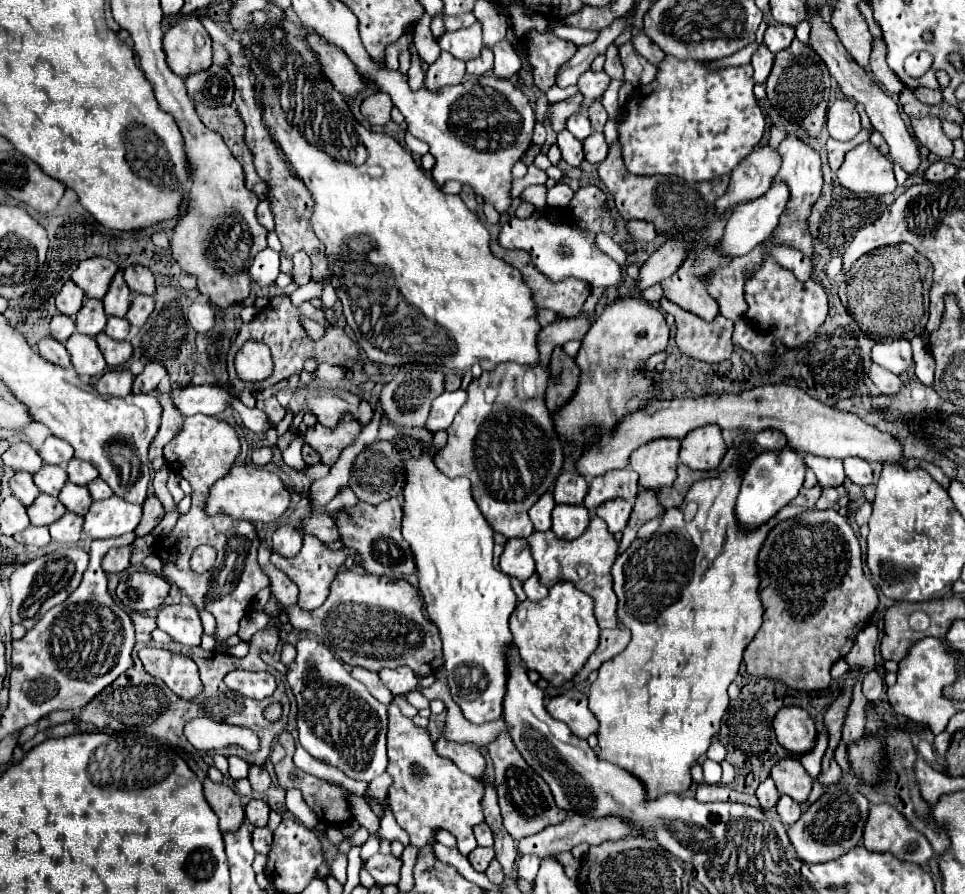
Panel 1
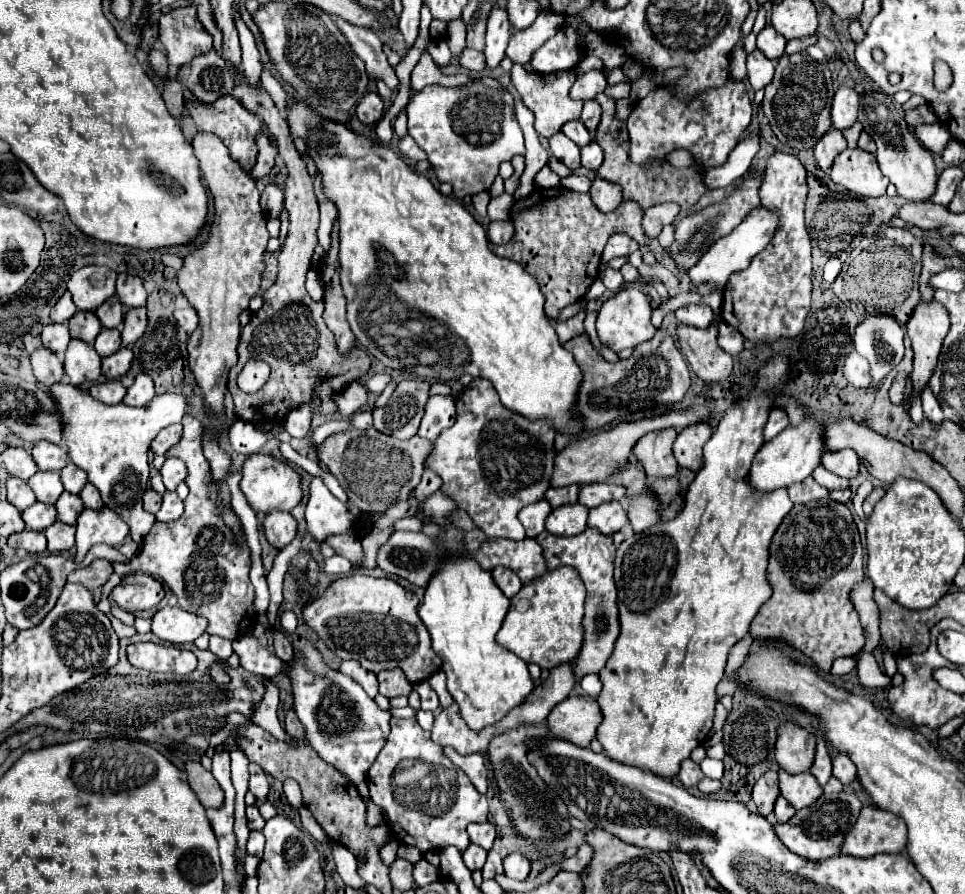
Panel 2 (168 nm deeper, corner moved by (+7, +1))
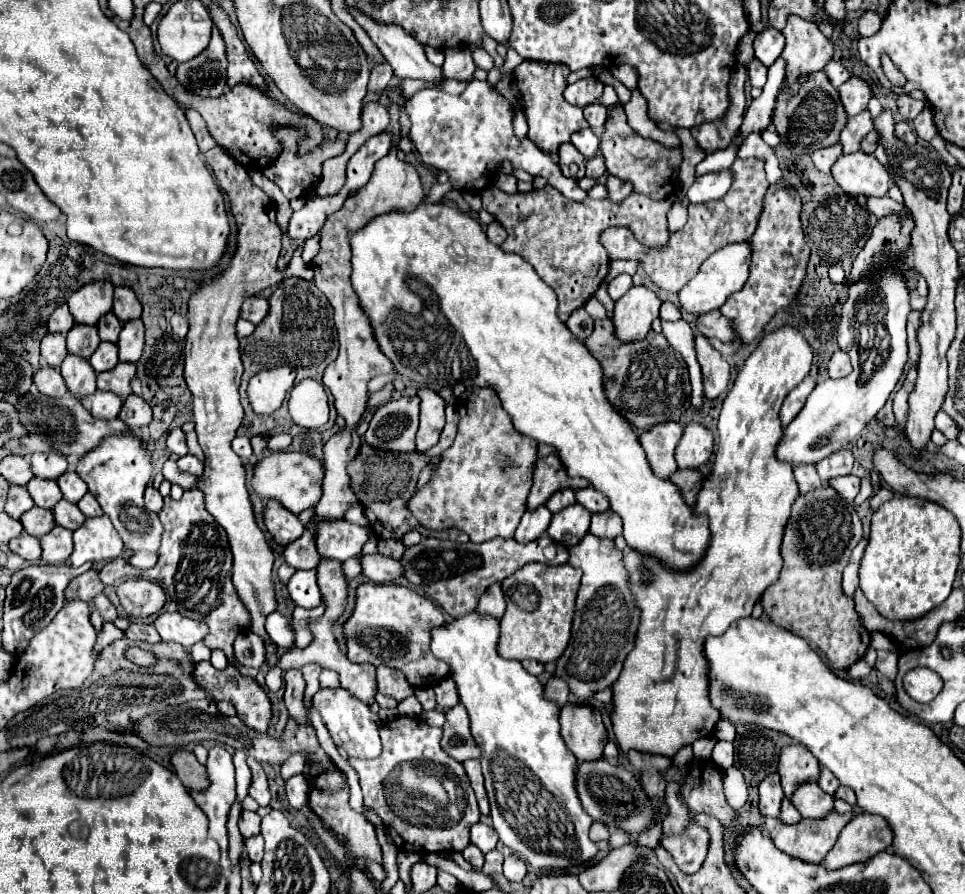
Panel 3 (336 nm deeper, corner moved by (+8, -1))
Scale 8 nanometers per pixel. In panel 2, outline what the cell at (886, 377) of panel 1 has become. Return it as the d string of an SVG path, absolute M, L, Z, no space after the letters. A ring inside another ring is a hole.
M849 353L843 365L843 375L855 385L855 387L869 387L871 383L871 371L869 363L859 353Z

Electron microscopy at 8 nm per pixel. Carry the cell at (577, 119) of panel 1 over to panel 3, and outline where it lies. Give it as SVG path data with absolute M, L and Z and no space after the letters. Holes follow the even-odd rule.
M590 127L576 131L576 133L570 137L570 141L572 141L572 145L574 145L586 159L594 157L596 151L598 151L598 145L600 145L598 137L594 135L594 131L592 131Z

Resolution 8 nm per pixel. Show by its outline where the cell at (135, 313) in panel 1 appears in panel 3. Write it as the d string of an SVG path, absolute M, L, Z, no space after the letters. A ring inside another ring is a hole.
M132 319L132 321L126 321L122 325L118 347L120 347L120 361L134 363L140 359L142 347L144 347L144 323L142 323L142 319Z

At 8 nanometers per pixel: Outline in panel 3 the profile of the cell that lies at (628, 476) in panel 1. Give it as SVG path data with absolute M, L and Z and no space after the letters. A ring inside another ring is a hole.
M592 487L578 489L576 491L576 501L580 505L584 505L590 513L602 513L602 511L608 509L608 497L602 495L600 491L594 491Z

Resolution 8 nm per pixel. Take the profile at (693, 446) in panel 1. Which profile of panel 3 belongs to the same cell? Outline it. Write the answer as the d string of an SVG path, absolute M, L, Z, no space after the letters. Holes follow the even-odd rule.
M702 423L684 425L682 439L676 447L676 463L678 469L698 469L706 465L714 451L712 433Z

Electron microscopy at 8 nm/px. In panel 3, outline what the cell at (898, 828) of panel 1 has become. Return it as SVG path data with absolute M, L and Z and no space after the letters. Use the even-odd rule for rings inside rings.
M858 813L840 833L836 845L826 855L824 865L828 869L840 869L844 865L866 861L892 847L892 827L884 817L872 813Z

